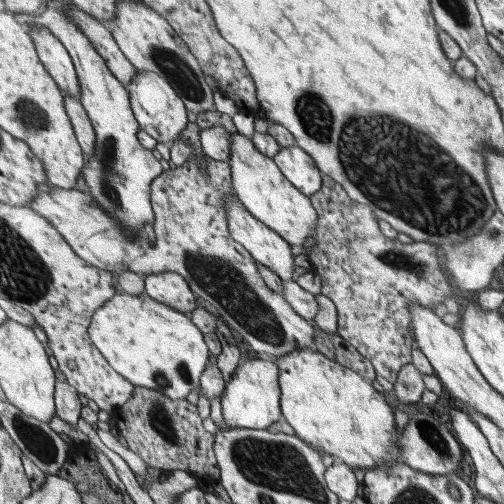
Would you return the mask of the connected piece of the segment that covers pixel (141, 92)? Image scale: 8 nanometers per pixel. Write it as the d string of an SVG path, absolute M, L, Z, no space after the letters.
M138 69L136 78L127 85L127 88L132 96L132 107L137 121L140 122L140 127L159 142L169 146L174 144L189 125L188 108L176 88L173 88L173 85L165 80L165 77L159 76L156 72L140 69Z

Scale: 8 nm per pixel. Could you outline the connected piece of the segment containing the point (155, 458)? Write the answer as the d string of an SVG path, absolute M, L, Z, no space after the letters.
M136 387L133 399L112 413L118 432L125 439L127 448L144 463L165 474L185 471L193 476L202 475L210 483L219 480L220 466L216 458L216 433L209 433L203 426L200 408L187 400L173 400L153 388Z

